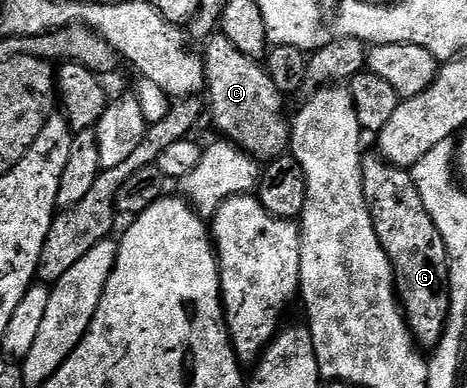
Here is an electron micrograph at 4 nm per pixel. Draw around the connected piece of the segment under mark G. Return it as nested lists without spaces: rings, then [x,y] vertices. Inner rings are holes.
[[[375,154],[375,156],[367,155],[363,159],[362,170],[370,221],[374,223],[376,238],[380,238],[380,246],[388,254],[390,264],[394,268],[396,291],[408,327],[419,341],[426,340],[429,336],[438,338],[443,333],[444,321],[450,310],[450,256],[446,253],[444,238],[436,222],[425,209],[420,190],[417,189],[416,182],[407,169],[398,168],[381,155]]]

